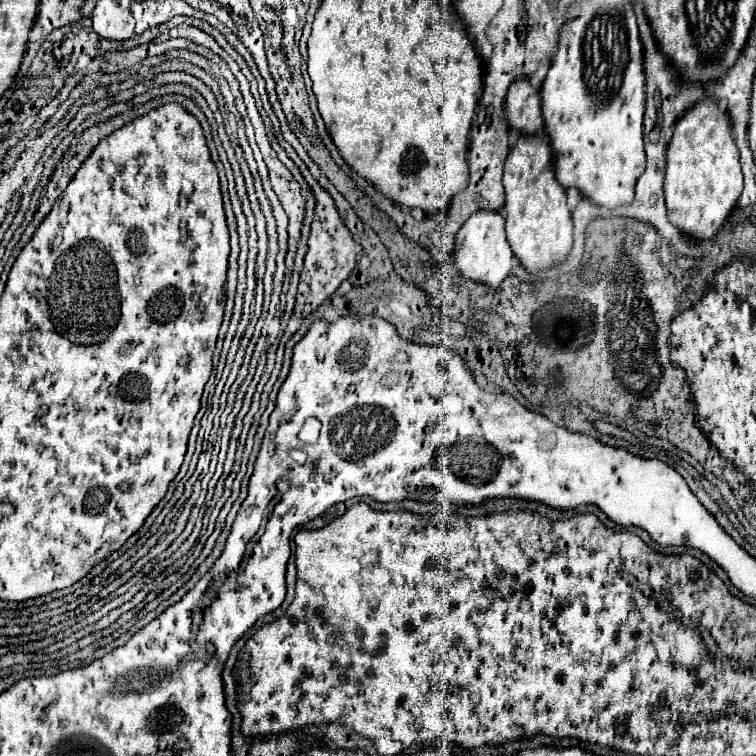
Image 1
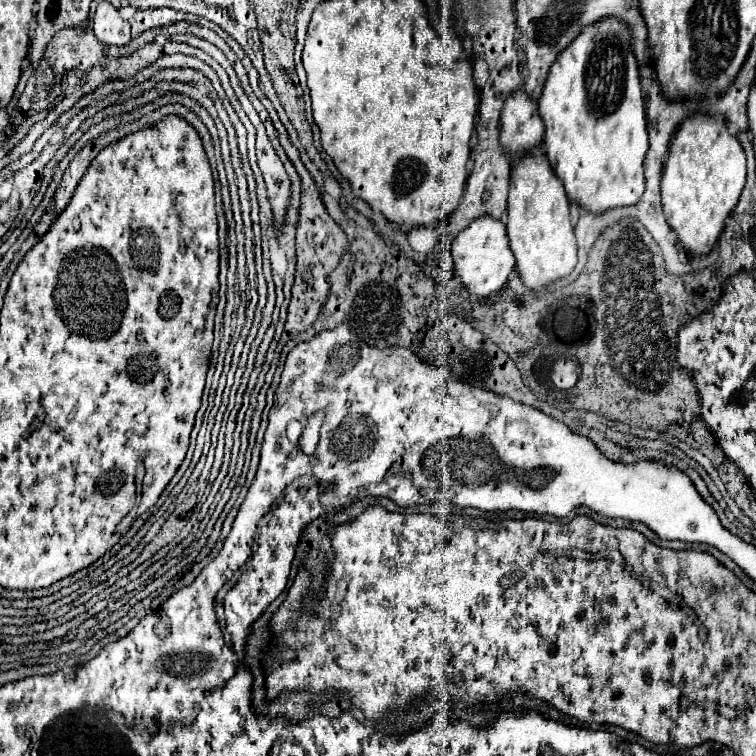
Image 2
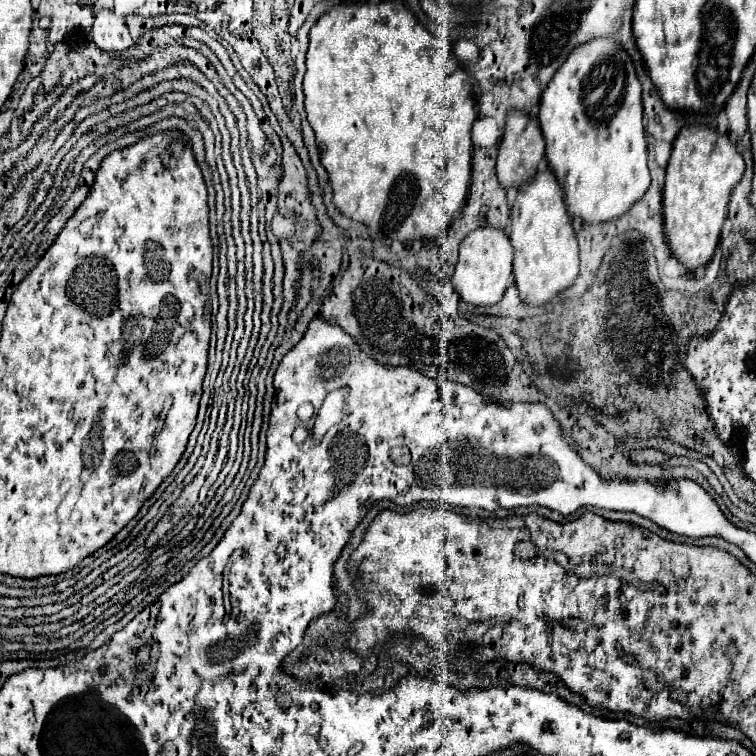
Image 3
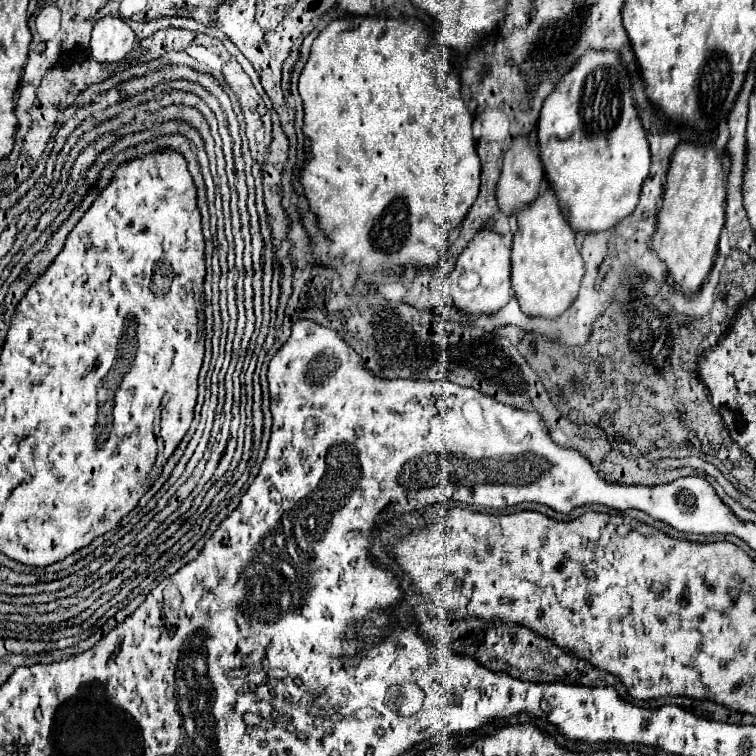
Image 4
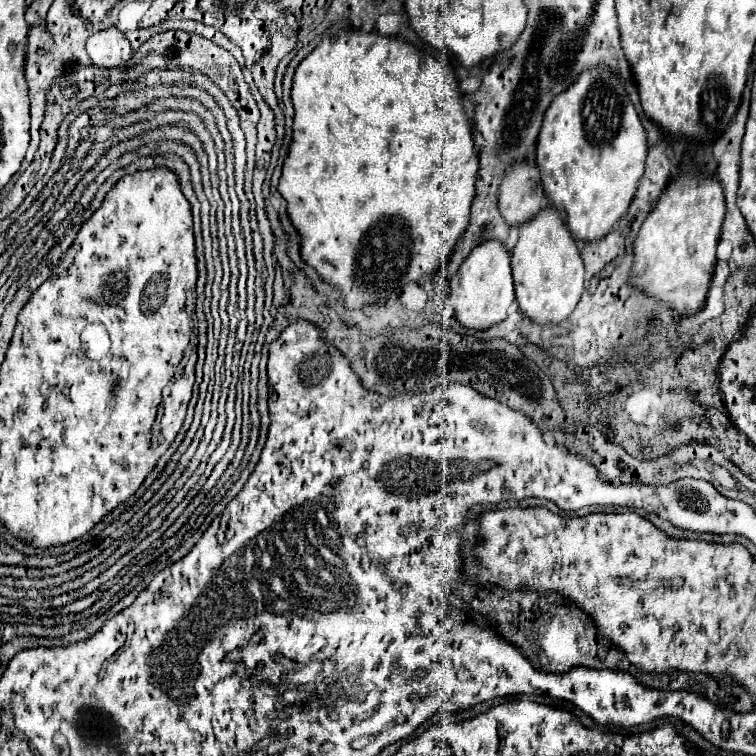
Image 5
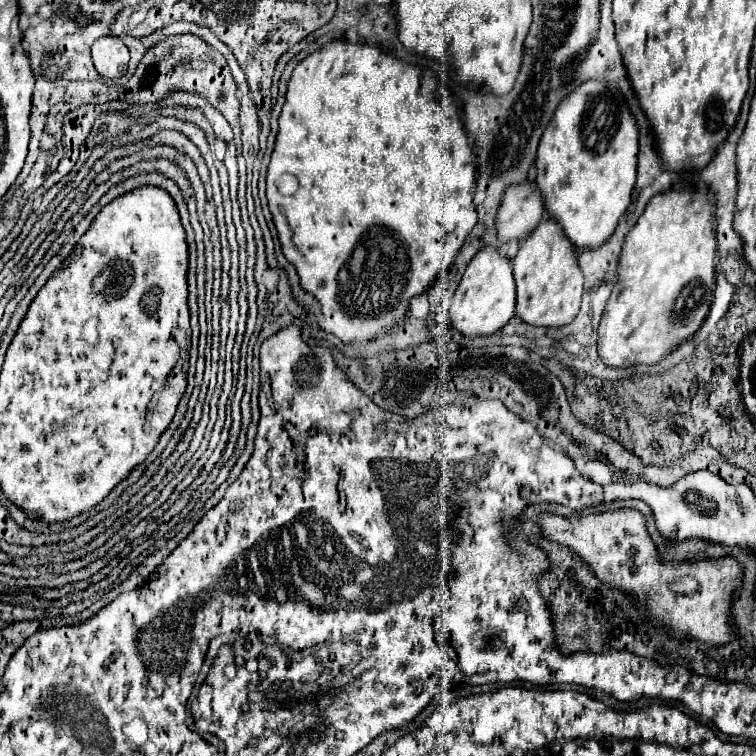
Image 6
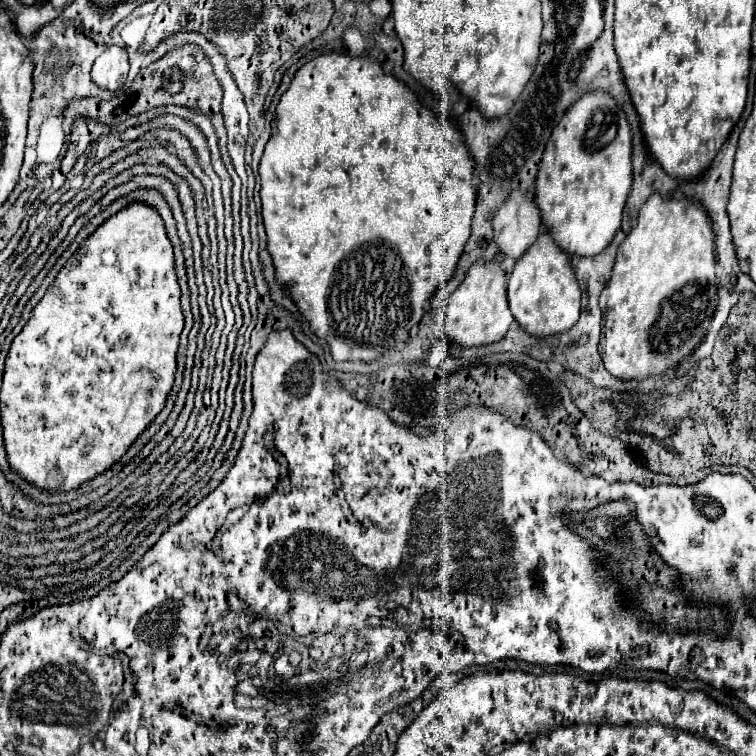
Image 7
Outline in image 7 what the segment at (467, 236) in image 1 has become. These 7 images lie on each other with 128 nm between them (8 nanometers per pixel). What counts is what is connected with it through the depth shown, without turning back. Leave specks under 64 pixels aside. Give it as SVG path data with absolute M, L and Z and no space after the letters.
M478 260L466 274L464 282L454 290L448 302L448 318L446 318L446 336L456 342L458 346L474 348L498 342L506 336L510 324L514 322L514 316L508 308L506 298L506 282L508 276L502 270L500 262L484 262Z

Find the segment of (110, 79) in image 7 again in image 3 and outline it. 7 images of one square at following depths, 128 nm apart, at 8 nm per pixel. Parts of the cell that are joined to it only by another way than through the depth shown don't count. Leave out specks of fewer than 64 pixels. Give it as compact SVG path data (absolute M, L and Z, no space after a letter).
M100 10L92 24L92 40L102 52L122 52L134 44L122 16L112 10Z

